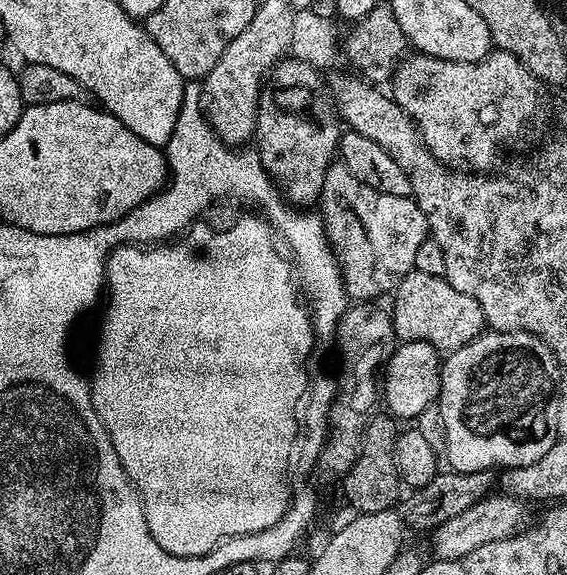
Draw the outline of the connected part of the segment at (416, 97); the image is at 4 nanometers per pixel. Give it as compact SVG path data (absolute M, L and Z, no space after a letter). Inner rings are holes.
M497 48L481 62L440 60L417 52L403 57L392 79L392 97L416 124L418 137L447 168L490 172L502 149L522 138L542 110L543 83L512 52Z

